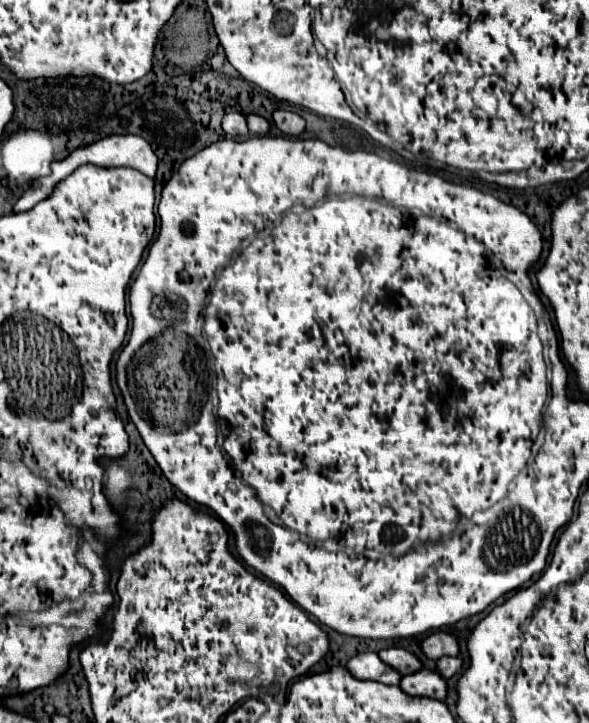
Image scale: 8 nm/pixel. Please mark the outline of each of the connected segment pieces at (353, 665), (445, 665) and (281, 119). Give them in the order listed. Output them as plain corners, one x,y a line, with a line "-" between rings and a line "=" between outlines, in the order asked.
375,653
355,655
349,659
347,669
351,669
355,679
371,679
387,685
399,685
401,681
401,675
397,671
391,671
391,667
387,667
=
441,657
437,661
437,669
445,679
451,679
461,669
461,659
459,657
=
281,109
275,111
273,121
279,131
283,131
285,135
291,135
291,137
301,135
305,129
305,121
297,113
291,113
291,111
281,111

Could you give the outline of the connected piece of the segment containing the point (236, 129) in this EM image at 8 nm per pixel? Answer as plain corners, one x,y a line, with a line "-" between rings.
227,113
223,117
223,125
221,127
231,137
247,137
249,135
245,115
241,115
241,113

